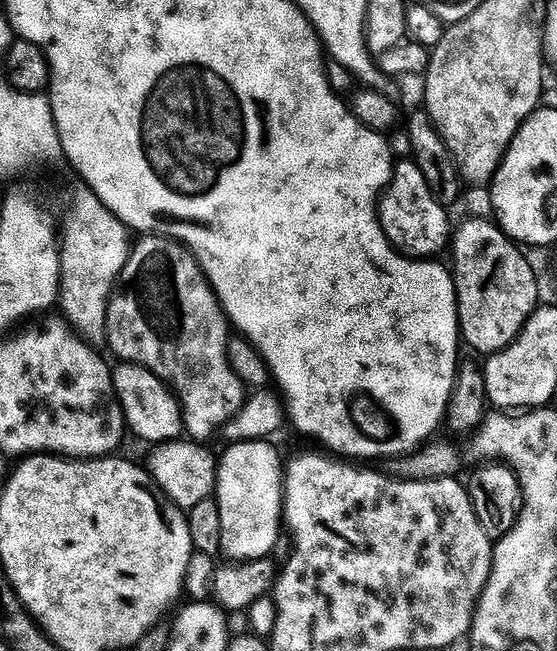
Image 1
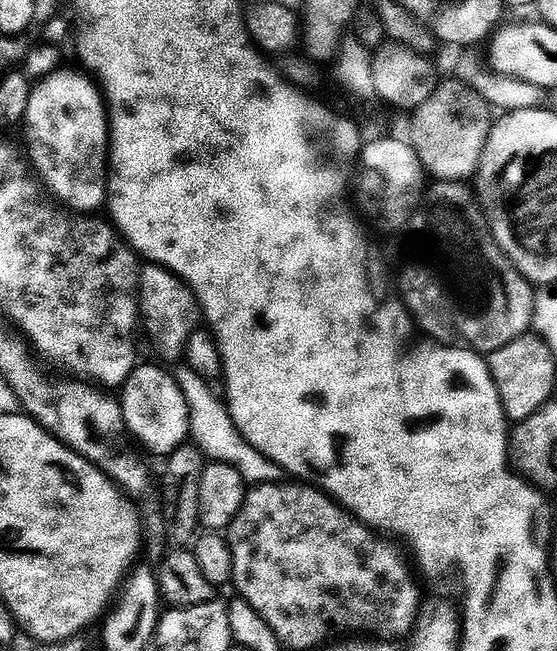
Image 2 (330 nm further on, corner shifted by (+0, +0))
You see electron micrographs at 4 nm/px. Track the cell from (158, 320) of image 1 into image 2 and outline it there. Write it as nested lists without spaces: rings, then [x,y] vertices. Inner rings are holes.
[[[148,266],[138,276],[138,312],[142,317],[142,328],[148,331],[156,348],[168,360],[185,355],[185,345],[197,331],[198,301],[191,288],[179,276],[159,266]]]

